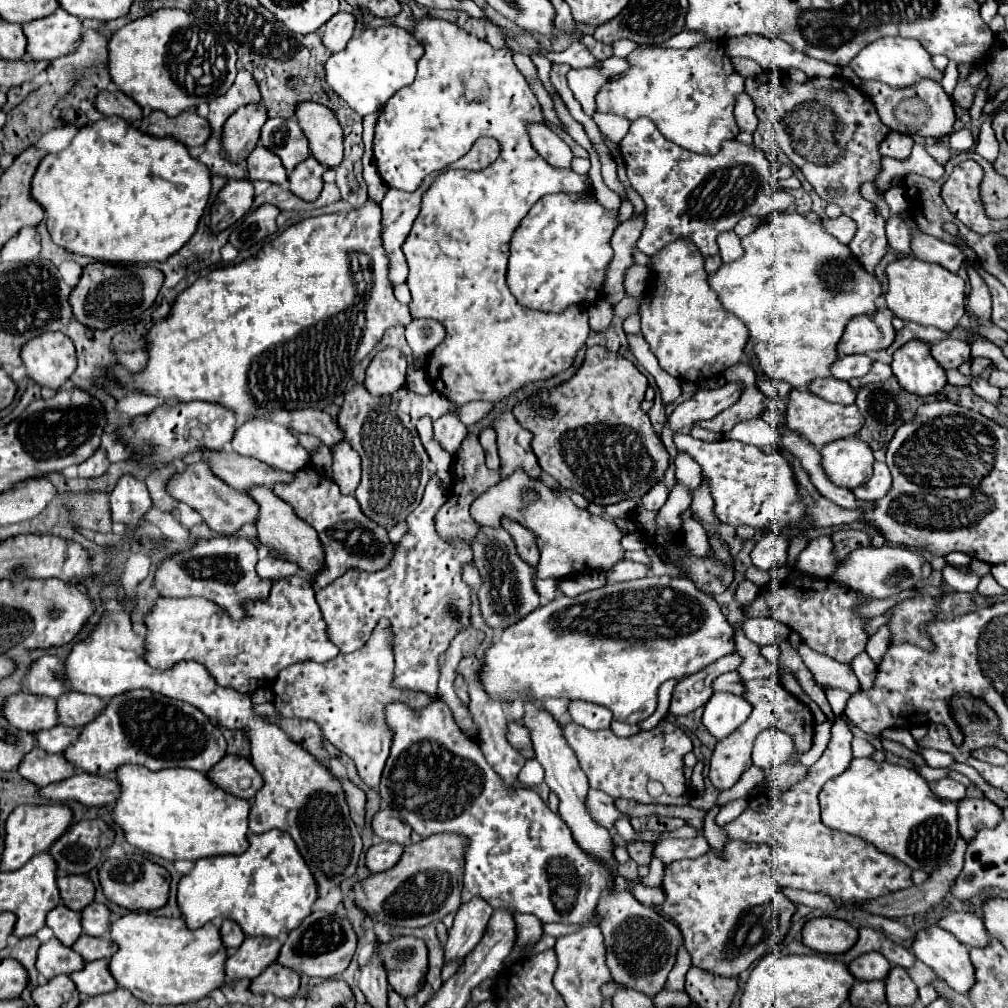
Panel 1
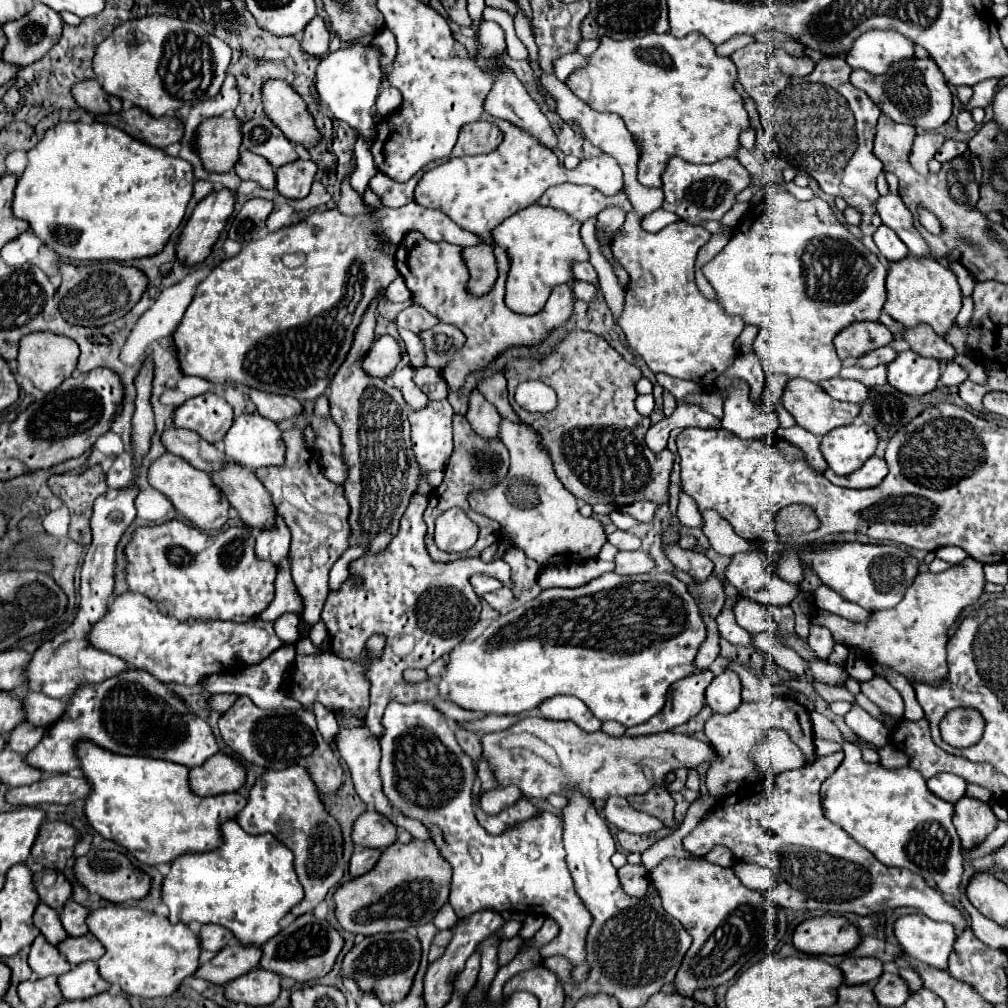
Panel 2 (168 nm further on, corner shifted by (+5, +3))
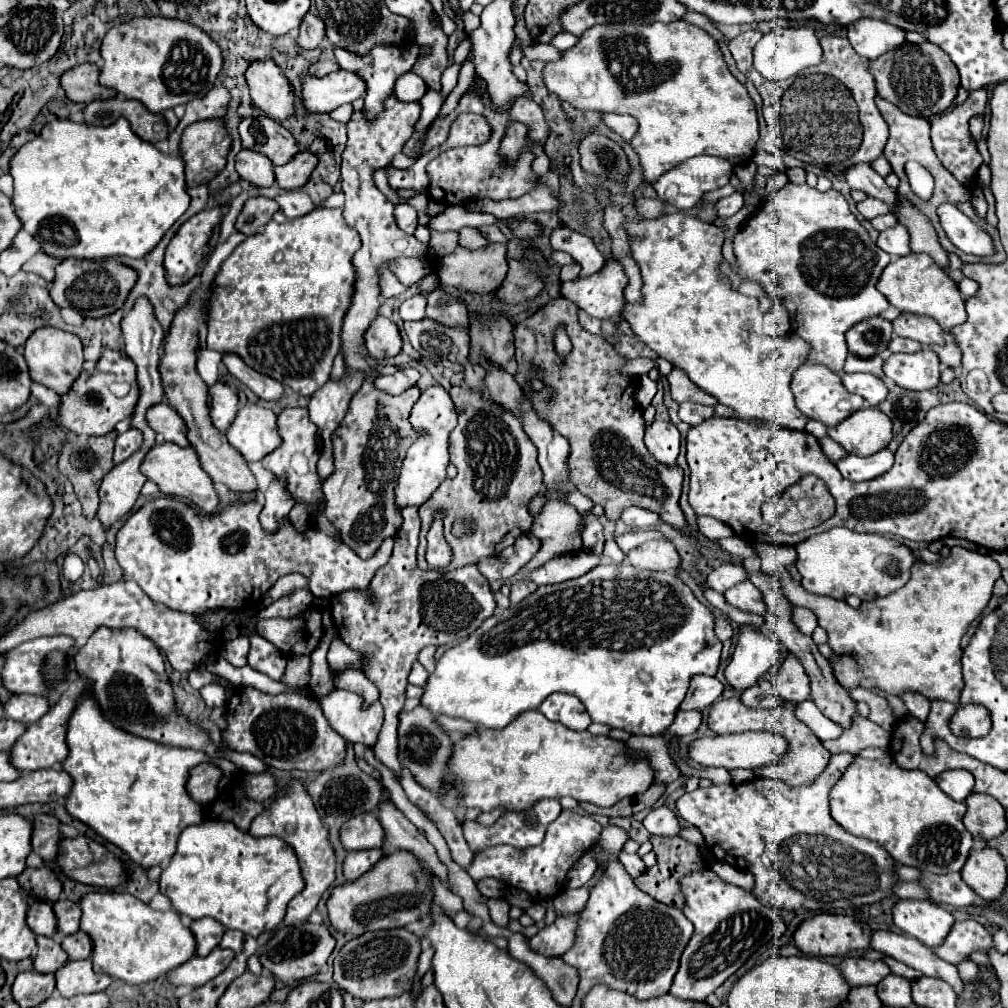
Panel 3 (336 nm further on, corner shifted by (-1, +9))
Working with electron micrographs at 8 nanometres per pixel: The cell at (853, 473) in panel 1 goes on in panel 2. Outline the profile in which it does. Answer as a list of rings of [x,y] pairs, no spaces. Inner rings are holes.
[[[846,424],[832,432],[828,432],[820,450],[828,462],[828,466],[836,474],[850,474],[858,470],[876,450],[878,436],[868,424]]]

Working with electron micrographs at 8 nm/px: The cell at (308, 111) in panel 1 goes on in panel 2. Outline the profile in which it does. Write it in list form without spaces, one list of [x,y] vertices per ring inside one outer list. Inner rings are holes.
[[[266,80],[262,86],[262,104],[266,118],[272,120],[274,126],[278,126],[294,144],[302,144],[304,148],[316,144],[316,126],[312,126],[312,120],[308,118],[306,102],[284,82],[284,80]]]

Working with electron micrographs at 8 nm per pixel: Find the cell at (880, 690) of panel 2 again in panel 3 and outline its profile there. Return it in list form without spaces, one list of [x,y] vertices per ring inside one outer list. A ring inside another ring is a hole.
[[[902,692],[900,700],[904,702],[904,706],[908,708],[908,712],[916,718],[920,718],[922,722],[926,722],[926,716],[930,712],[930,700],[926,700],[924,696],[918,696],[916,692]]]

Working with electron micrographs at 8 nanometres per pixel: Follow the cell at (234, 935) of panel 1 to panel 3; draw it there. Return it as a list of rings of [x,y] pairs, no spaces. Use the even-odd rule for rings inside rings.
[[[200,918],[194,920],[190,926],[192,934],[196,936],[196,954],[198,956],[208,956],[222,940],[226,928],[222,924],[218,924],[214,918]]]

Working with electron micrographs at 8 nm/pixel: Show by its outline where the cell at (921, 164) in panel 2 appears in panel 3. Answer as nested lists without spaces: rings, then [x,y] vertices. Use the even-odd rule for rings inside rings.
[[[978,88],[978,90],[970,92],[970,96],[964,104],[944,112],[942,116],[934,116],[930,120],[930,124],[932,124],[932,148],[934,148],[936,156],[966,186],[970,184],[970,178],[976,174],[978,166],[982,164],[982,156],[976,150],[976,144],[972,142],[972,136],[968,130],[968,120],[976,114],[982,114],[986,110],[986,102],[988,102],[988,92],[984,88]]]

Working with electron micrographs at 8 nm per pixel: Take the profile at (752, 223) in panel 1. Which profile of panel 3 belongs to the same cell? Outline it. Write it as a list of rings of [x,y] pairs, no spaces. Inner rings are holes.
[[[736,192],[736,194],[728,196],[728,198],[720,198],[720,200],[716,202],[718,216],[724,216],[724,218],[734,216],[734,214],[742,208],[742,204],[744,204],[744,198],[742,198],[742,194],[740,194],[740,192]]]

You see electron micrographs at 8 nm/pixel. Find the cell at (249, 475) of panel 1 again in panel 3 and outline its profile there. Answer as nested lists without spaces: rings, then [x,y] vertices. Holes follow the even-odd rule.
[[[156,404],[146,412],[146,420],[154,432],[164,436],[166,442],[174,442],[182,448],[190,448],[190,444],[188,444],[190,440],[186,436],[186,424],[184,424],[182,416],[178,416],[178,412],[174,412],[174,408],[170,408],[166,404]]]

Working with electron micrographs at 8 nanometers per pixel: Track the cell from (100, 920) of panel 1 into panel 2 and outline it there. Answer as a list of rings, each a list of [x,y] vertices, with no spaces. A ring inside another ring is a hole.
[[[74,900],[66,902],[66,906],[60,912],[60,920],[68,936],[84,936],[88,932],[86,916],[88,916],[88,910],[84,906],[76,904]]]

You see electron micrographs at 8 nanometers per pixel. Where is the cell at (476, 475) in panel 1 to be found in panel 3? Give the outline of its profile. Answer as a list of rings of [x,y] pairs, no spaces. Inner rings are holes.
[[[454,386],[450,390],[454,406],[458,410],[458,426],[450,434],[450,462],[456,464],[458,476],[446,478],[438,492],[422,504],[420,518],[420,546],[418,546],[418,566],[422,570],[430,570],[432,566],[426,562],[426,534],[432,526],[434,514],[442,512],[444,516],[444,538],[452,548],[452,560],[446,566],[448,570],[476,564],[480,558],[496,556],[506,546],[512,546],[518,536],[528,532],[532,518],[524,508],[524,502],[542,490],[542,470],[536,462],[536,448],[530,444],[526,432],[514,416],[494,404],[490,398],[482,398],[478,392],[472,392],[466,386]],[[470,516],[476,520],[476,542],[460,542],[452,536],[452,524],[456,518]]]

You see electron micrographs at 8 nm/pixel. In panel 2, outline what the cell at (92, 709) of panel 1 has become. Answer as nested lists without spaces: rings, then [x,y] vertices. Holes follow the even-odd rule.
[[[28,694],[22,700],[22,710],[26,714],[26,722],[34,726],[46,728],[48,724],[56,722],[60,714],[64,714],[66,702],[54,700],[54,698],[44,698],[44,694]]]

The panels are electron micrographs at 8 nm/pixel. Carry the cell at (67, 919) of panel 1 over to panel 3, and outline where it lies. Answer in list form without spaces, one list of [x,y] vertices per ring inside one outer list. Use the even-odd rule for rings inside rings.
[[[34,900],[28,910],[28,926],[34,934],[50,936],[54,938],[58,934],[58,920],[54,916],[54,910],[44,900]]]

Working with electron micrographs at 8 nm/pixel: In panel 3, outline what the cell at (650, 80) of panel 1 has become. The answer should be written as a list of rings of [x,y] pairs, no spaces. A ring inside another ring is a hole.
[[[676,20],[670,24],[662,24],[662,22],[654,22],[654,24],[602,24],[602,26],[594,26],[590,30],[586,30],[580,36],[580,42],[572,48],[566,50],[560,62],[550,62],[544,66],[544,84],[550,92],[554,92],[556,96],[560,96],[560,100],[570,102],[574,108],[580,110],[594,110],[594,112],[616,112],[616,114],[630,114],[640,122],[640,134],[634,136],[632,140],[632,148],[634,152],[640,156],[640,166],[642,166],[642,174],[644,180],[654,184],[654,180],[658,180],[658,176],[662,176],[664,172],[672,170],[676,164],[692,158],[692,156],[700,156],[700,154],[710,154],[710,156],[720,156],[726,158],[730,162],[746,162],[754,156],[754,146],[758,142],[760,130],[758,130],[758,114],[756,114],[756,106],[752,102],[752,98],[748,96],[746,88],[732,76],[732,72],[728,70],[722,50],[718,46],[718,42],[704,32],[702,28],[688,24],[686,20]]]

